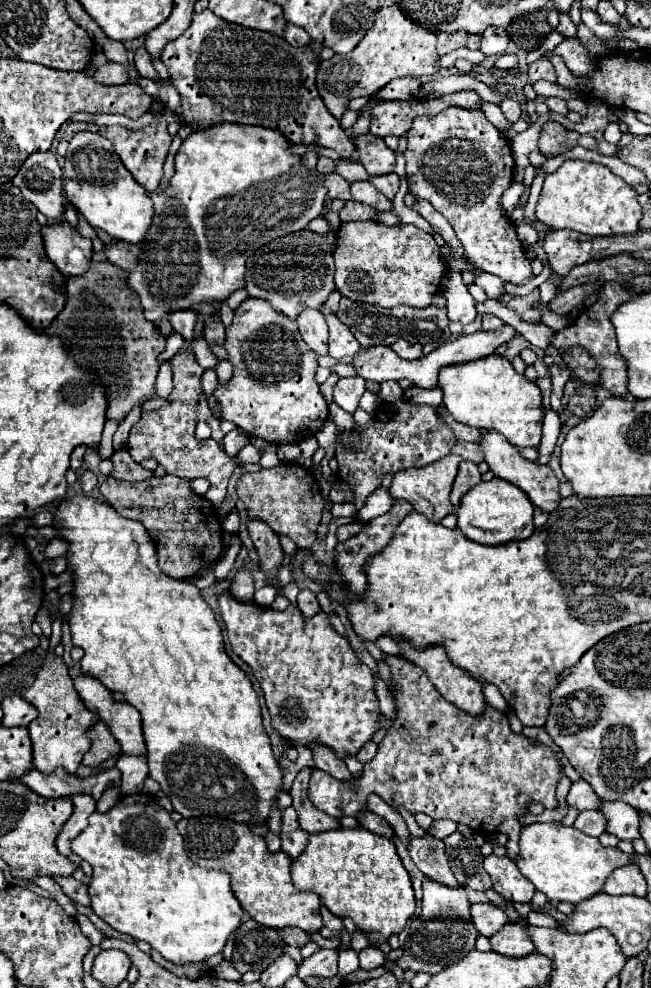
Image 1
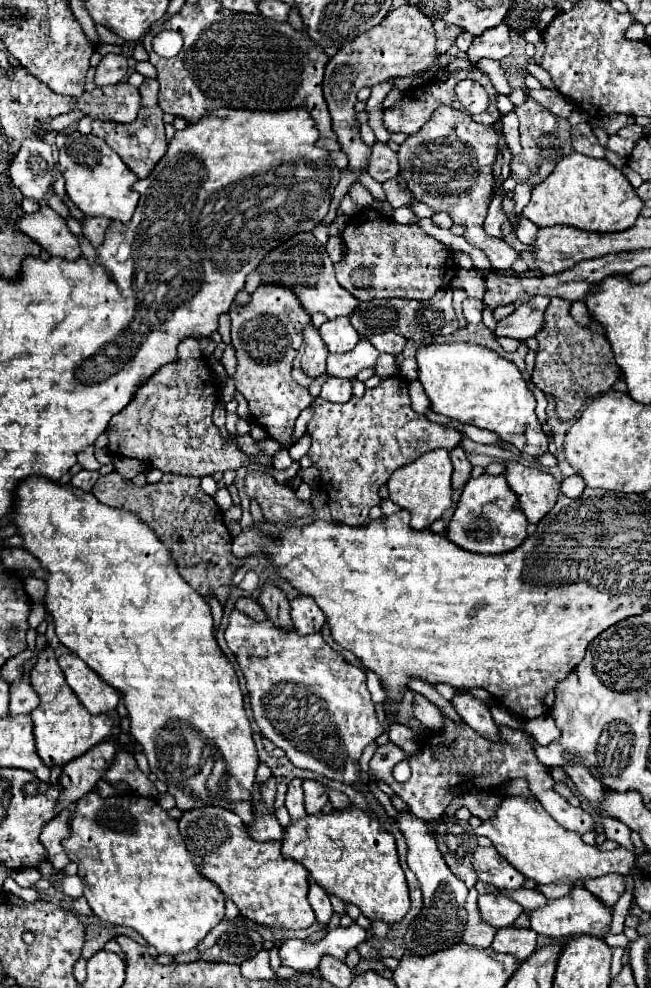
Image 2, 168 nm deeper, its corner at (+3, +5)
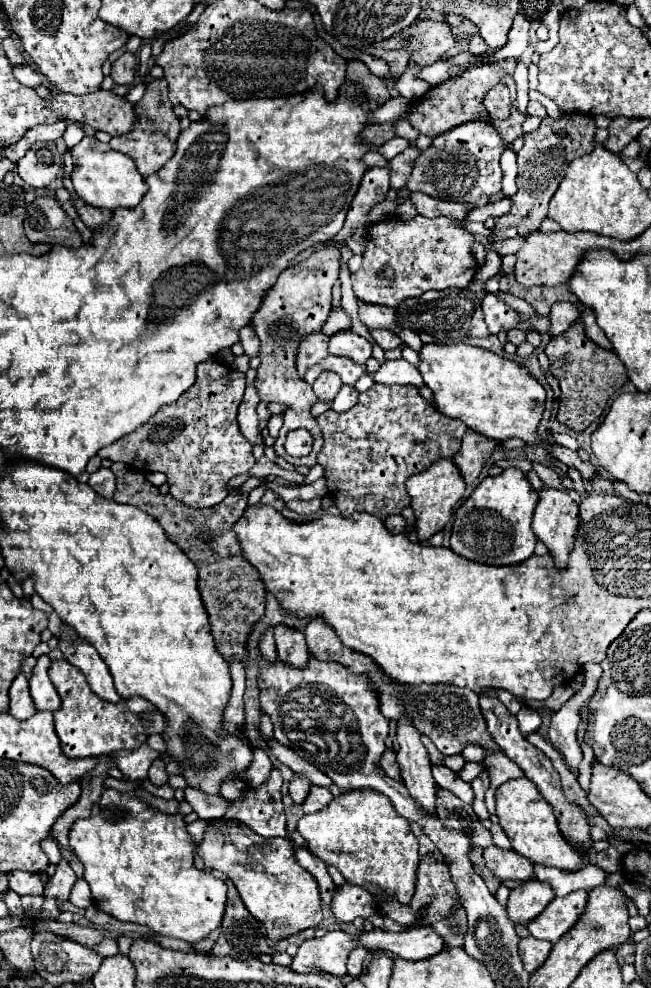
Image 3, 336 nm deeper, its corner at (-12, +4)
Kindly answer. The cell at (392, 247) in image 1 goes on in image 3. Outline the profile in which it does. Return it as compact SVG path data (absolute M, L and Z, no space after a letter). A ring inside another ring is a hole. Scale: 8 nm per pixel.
M416 216L408 222L396 220L384 220L376 222L368 228L368 244L364 250L364 262L358 272L352 274L352 288L358 300L366 304L380 304L380 306L392 306L396 308L406 298L420 296L428 290L444 290L444 288L466 288L470 280L474 278L478 264L472 256L472 244L474 236L458 226L452 224L452 220L444 216L436 218L424 218Z

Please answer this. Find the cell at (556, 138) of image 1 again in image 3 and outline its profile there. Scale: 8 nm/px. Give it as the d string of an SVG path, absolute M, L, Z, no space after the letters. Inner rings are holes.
M566 114L560 122L544 118L536 132L524 136L524 148L518 152L518 176L516 176L518 192L508 196L512 200L512 208L508 214L496 218L494 236L490 238L490 242L522 238L526 234L540 230L540 224L548 216L548 202L558 190L558 184L562 182L568 164L574 158L580 158L594 150L594 134L596 124L592 116Z

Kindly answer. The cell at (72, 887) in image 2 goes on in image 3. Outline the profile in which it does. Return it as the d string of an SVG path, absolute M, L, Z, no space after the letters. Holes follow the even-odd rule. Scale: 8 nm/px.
M78 878L74 888L72 888L72 894L70 894L70 902L76 906L76 908L88 908L92 904L92 894L90 894L90 886L88 882L84 882L84 878Z

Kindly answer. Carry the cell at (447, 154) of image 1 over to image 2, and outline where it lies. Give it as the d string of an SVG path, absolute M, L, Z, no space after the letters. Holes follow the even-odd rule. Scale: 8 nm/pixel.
M441 105L431 119L399 145L401 177L413 197L427 203L435 213L447 213L453 225L465 227L463 237L481 249L495 271L509 271L519 253L499 237L485 233L483 223L495 189L493 163L497 159L499 135L491 125L475 123L465 111Z

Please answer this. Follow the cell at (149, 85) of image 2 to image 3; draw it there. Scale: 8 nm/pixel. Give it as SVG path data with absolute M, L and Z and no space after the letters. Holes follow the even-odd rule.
M164 78L160 80L150 80L146 84L146 92L142 96L140 102L134 104L136 106L136 114L138 114L138 122L134 124L134 128L122 136L114 136L110 140L112 150L118 150L126 156L130 156L136 162L136 168L142 176L152 174L156 170L160 170L174 154L176 150L176 140L180 136L180 126L178 126L178 116L172 110L172 104L168 100L168 82Z

